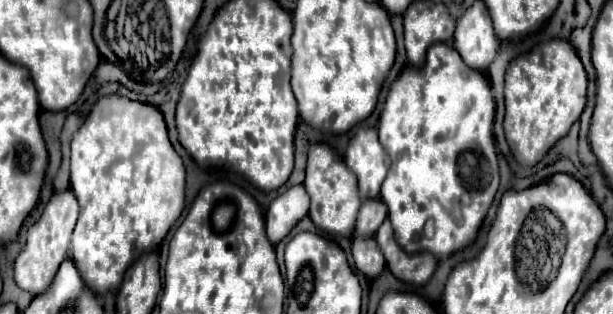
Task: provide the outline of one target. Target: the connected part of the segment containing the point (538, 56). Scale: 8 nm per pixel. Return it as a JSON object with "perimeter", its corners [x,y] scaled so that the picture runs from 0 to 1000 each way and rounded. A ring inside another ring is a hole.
{"perimeter":[[[902,121],[889,140],[873,146],[866,166],[843,178],[824,236],[824,338],[827,357],[822,369],[822,420],[827,433],[827,459],[837,484],[837,497],[843,503],[843,516],[850,529],[869,529],[876,522],[889,484],[912,446],[918,439],[931,395],[948,369],[951,344],[958,325],[958,229],[948,204],[948,185],[941,172],[941,159],[935,153],[931,134],[915,127],[915,121]]]}

